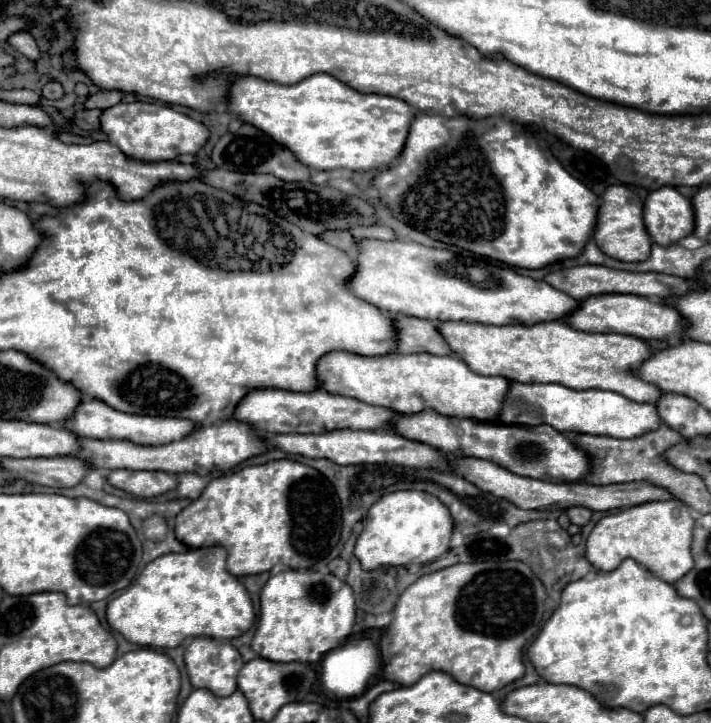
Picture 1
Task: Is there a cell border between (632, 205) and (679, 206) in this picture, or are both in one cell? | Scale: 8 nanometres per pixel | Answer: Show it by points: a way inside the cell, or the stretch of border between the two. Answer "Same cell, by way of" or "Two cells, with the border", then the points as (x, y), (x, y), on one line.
Two cells, with the border (644, 197), (643, 223), (645, 224), (645, 229), (647, 230), (649, 237), (651, 237), (652, 242)

